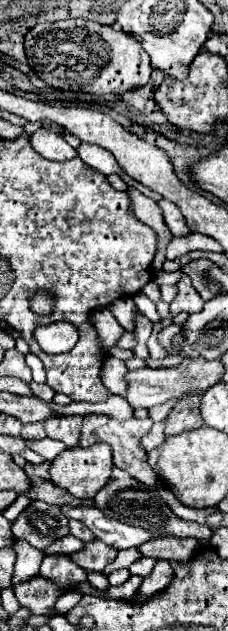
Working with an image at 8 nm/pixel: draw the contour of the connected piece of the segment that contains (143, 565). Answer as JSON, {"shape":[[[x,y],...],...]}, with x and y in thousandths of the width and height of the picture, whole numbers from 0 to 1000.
{"shape":[[[623,883],[614,887],[588,891],[566,900],[575,911],[645,913],[675,900],[689,889],[667,884]]]}

